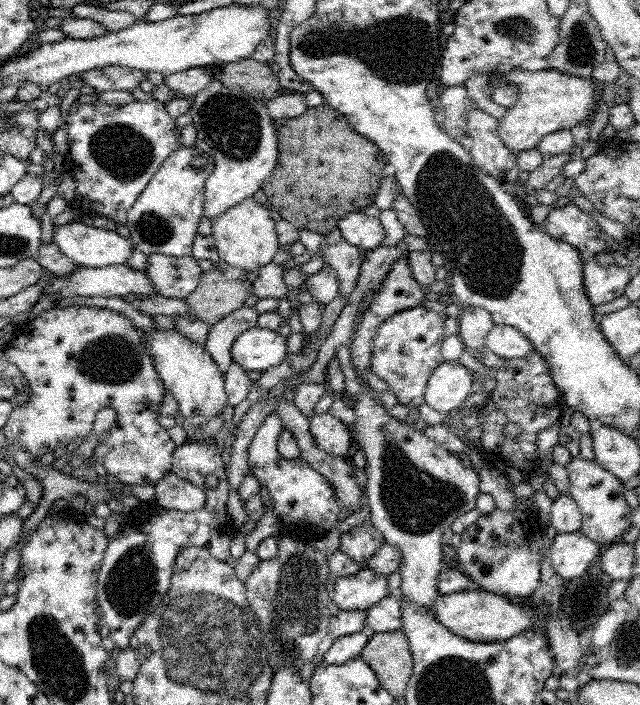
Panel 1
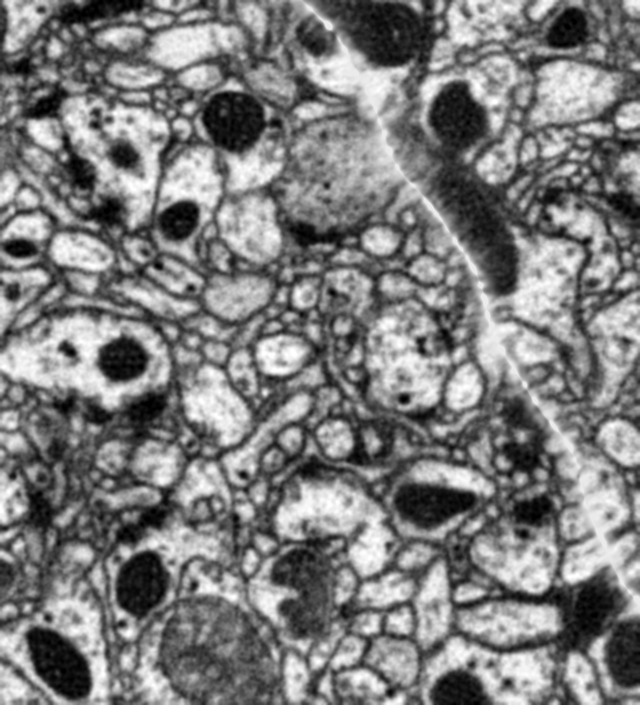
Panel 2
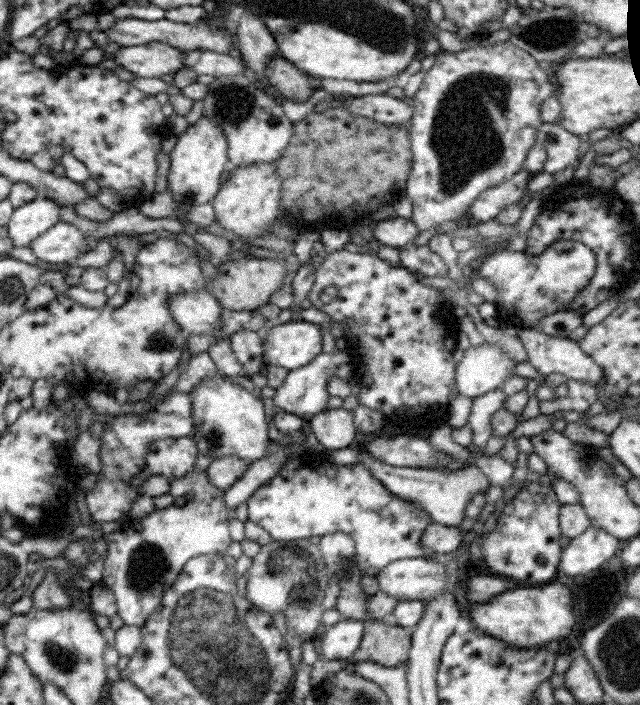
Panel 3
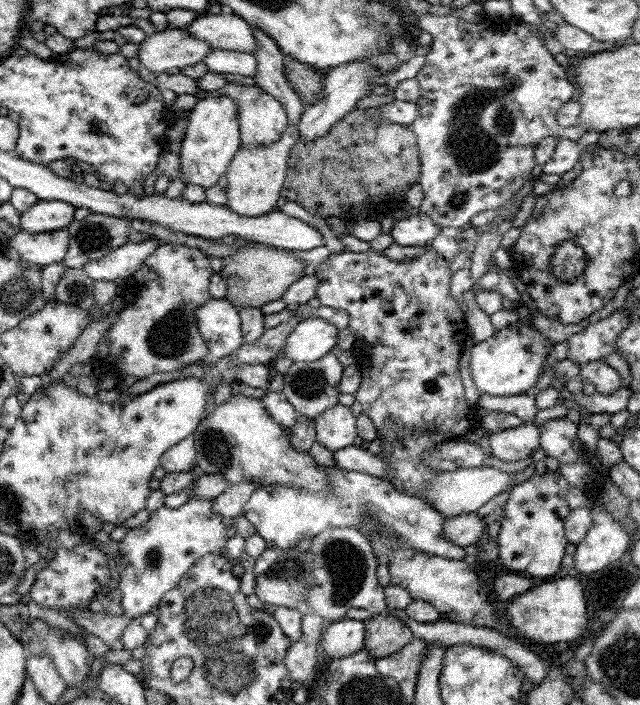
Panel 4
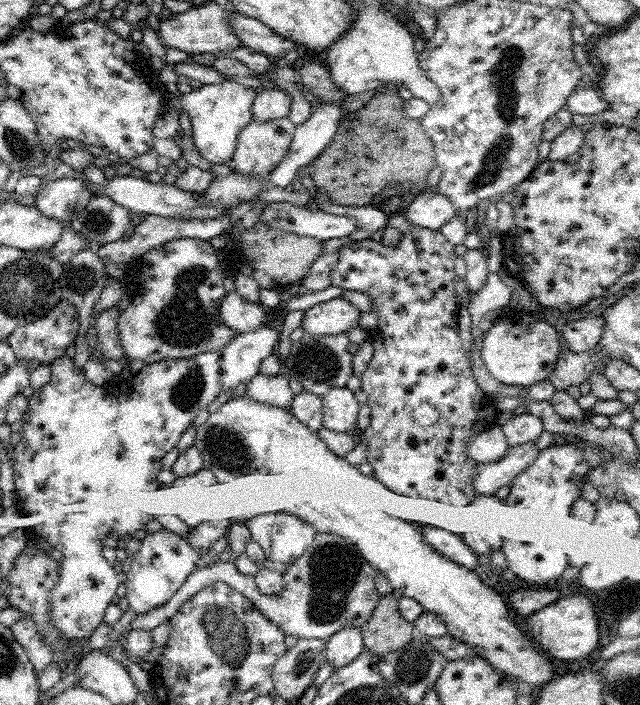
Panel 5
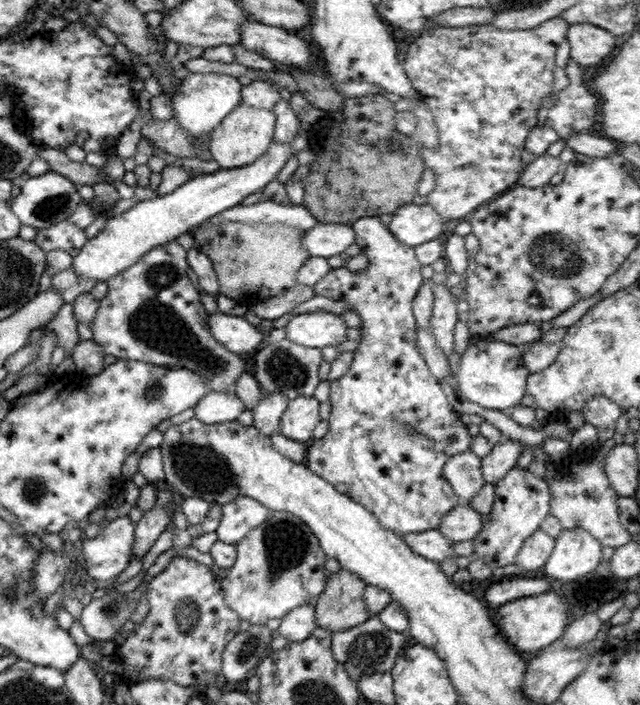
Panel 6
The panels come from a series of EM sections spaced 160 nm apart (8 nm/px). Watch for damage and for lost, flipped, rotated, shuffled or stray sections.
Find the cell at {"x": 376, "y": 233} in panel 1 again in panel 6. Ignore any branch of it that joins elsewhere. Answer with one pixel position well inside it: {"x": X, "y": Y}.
{"x": 415, "y": 223}

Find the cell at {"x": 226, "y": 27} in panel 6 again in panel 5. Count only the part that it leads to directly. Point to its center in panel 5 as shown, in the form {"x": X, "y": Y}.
{"x": 205, "y": 30}

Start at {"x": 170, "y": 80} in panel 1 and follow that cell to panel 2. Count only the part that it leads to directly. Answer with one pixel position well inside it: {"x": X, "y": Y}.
{"x": 205, "y": 76}

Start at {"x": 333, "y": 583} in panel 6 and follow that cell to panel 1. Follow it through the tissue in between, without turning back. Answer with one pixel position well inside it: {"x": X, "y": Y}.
{"x": 386, "y": 653}

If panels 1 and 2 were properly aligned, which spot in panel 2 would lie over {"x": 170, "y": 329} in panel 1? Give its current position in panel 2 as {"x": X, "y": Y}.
{"x": 174, "y": 336}

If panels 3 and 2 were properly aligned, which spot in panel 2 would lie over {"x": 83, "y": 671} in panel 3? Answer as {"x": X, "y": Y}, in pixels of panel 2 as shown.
{"x": 87, "y": 678}

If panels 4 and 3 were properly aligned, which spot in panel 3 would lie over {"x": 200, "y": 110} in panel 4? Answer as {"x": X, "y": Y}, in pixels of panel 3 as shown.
{"x": 200, "y": 110}

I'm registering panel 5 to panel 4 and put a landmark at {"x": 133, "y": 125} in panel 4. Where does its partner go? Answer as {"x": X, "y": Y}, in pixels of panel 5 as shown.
{"x": 134, "y": 110}

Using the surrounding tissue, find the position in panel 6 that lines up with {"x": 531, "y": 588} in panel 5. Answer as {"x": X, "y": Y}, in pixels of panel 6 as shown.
{"x": 485, "y": 580}

